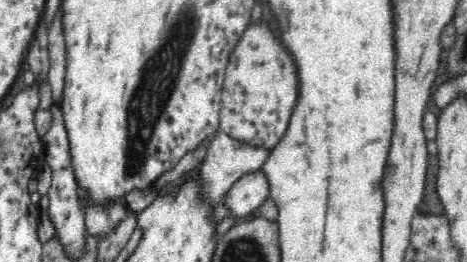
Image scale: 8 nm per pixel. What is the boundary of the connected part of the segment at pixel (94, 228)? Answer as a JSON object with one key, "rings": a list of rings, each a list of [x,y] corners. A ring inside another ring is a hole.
{"rings":[[[87,200],[87,208],[84,209],[85,224],[90,236],[103,239],[107,234],[111,234],[127,218],[129,209],[121,204],[111,204],[111,206],[92,206]]]}

